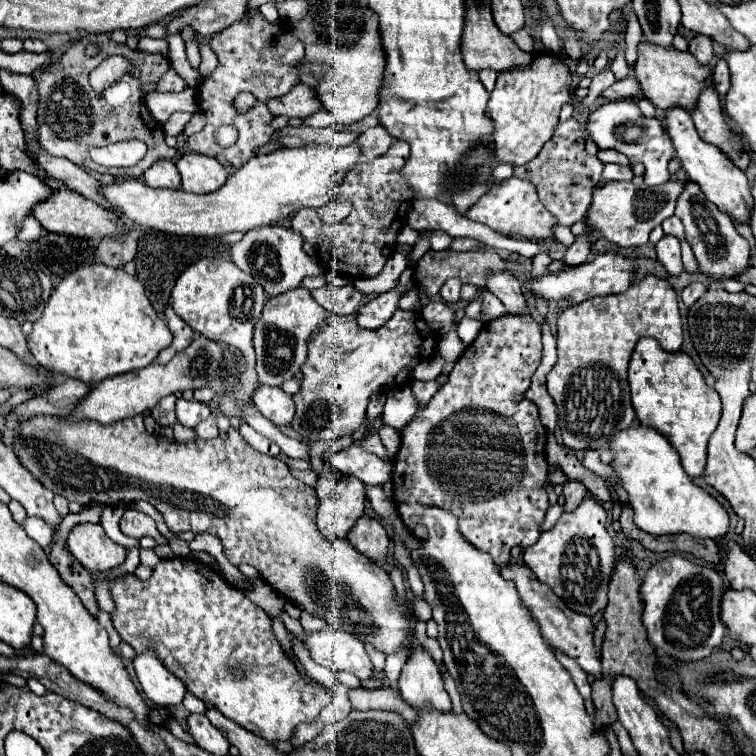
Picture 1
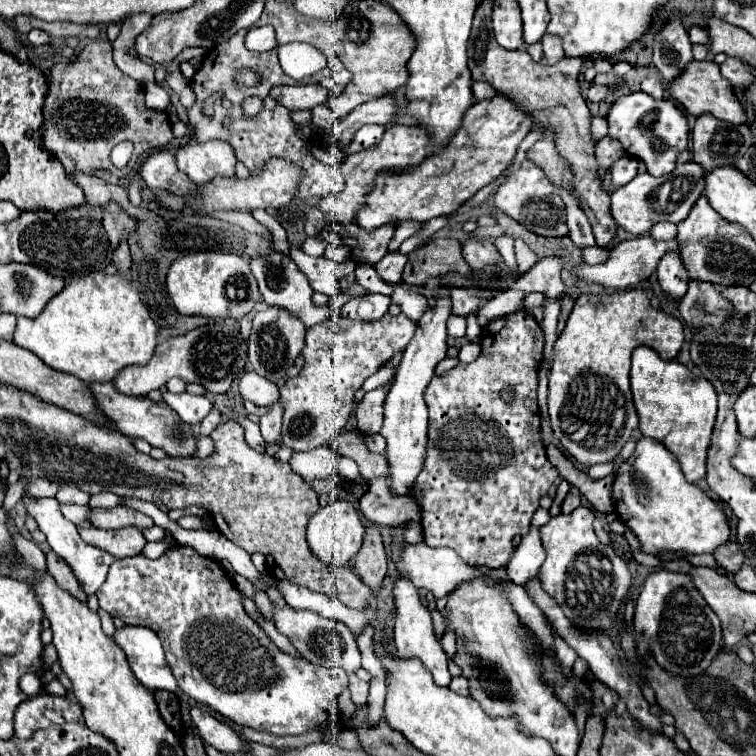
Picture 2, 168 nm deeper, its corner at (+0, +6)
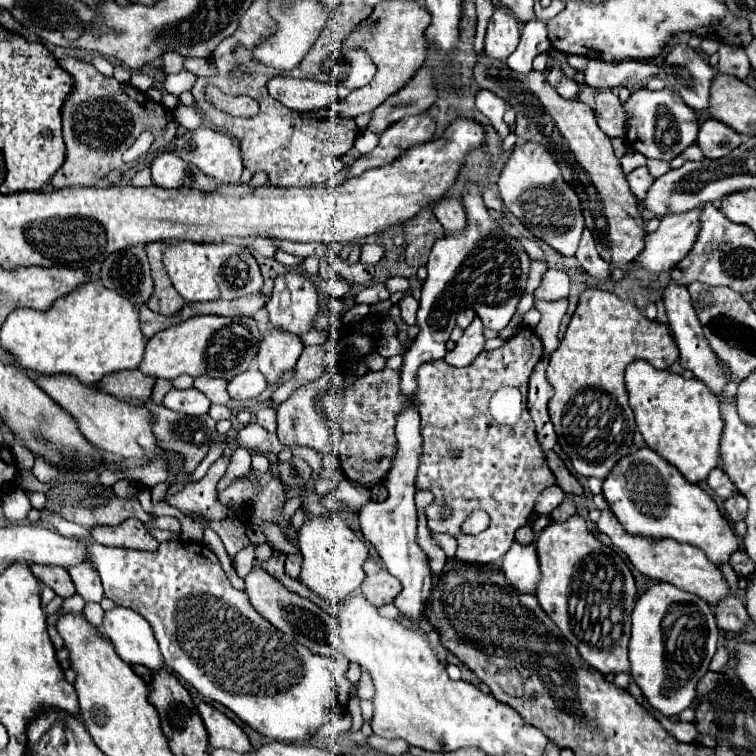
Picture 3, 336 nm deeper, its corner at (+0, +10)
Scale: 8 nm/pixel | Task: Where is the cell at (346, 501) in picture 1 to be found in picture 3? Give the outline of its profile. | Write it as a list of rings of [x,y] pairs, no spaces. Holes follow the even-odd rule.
[[[331,514],[307,518],[299,530],[297,542],[303,554],[303,564],[297,580],[305,584],[321,600],[339,604],[345,600],[347,594],[351,594],[355,588],[361,586],[365,578],[363,562],[367,560],[369,554],[365,542],[357,538],[357,534],[345,524],[345,520],[333,518]]]

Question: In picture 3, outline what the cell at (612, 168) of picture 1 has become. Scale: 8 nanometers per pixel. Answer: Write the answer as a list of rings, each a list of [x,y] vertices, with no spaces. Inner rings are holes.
[[[637,168],[633,170],[629,176],[627,176],[629,184],[631,184],[631,192],[637,196],[637,198],[645,198],[645,190],[649,190],[649,186],[655,182],[655,178],[647,172],[647,168]]]

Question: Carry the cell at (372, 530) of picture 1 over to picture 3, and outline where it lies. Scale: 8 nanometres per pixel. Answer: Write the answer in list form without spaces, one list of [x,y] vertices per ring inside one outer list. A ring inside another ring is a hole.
[[[367,558],[363,568],[365,568],[365,580],[361,584],[361,590],[367,602],[373,606],[391,604],[397,598],[397,594],[401,592],[401,582],[393,578],[387,570],[377,566],[373,558]]]

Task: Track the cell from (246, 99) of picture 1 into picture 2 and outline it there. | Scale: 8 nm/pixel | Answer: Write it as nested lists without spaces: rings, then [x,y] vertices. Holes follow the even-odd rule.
[[[301,84],[301,86],[275,86],[271,98],[281,102],[289,110],[311,110],[327,100],[327,90],[321,84]]]

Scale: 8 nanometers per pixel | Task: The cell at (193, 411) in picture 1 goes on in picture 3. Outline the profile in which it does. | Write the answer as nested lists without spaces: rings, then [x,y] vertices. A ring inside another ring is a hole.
[[[173,388],[167,392],[163,406],[175,412],[181,412],[181,414],[189,414],[189,416],[203,416],[209,412],[211,402],[203,392],[195,388],[187,388],[187,390]]]

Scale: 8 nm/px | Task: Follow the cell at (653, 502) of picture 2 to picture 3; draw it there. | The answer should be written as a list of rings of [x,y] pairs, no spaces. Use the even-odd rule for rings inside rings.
[[[641,448],[621,458],[603,482],[603,496],[627,532],[639,532],[653,538],[675,538],[677,542],[693,544],[701,548],[715,566],[729,562],[731,554],[741,546],[715,500],[699,486],[689,484],[675,466],[651,448]]]

